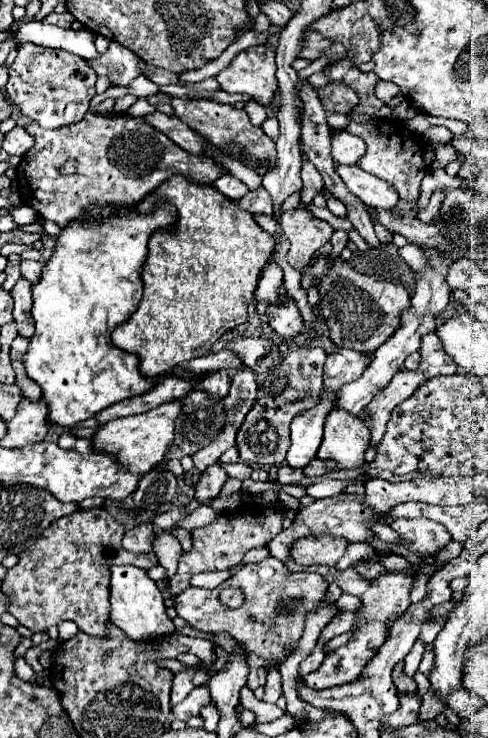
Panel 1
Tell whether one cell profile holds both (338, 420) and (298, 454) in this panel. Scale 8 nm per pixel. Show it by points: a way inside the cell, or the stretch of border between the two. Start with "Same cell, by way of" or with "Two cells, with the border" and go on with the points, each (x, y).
Two cells, with the border (317, 456), (319, 447), (322, 443), (326, 418), (328, 417), (328, 414), (332, 412), (332, 410), (334, 409), (334, 406), (337, 406)

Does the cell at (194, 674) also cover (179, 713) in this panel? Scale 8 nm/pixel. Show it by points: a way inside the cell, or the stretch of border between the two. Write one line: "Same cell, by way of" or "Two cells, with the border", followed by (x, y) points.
Two cells, with the border (172, 706), (184, 701), (193, 689), (207, 684)

